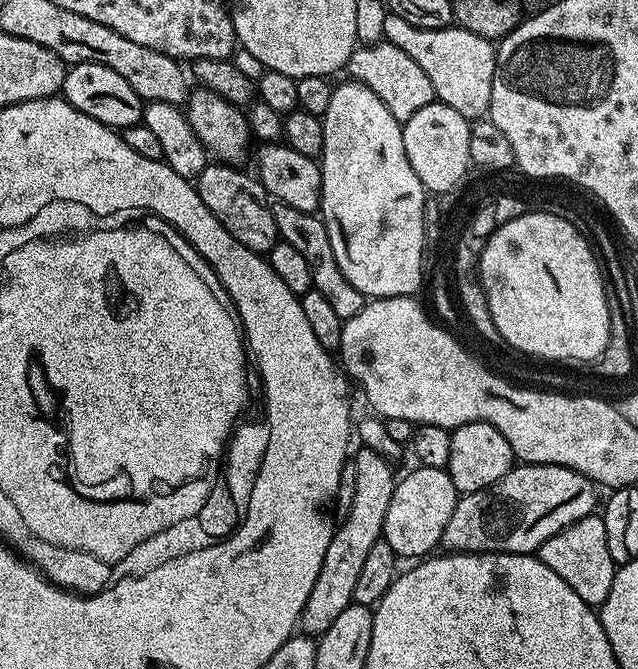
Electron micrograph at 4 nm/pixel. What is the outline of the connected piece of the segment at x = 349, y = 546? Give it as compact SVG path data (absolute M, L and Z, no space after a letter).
M361 447L359 451L360 453L357 456L355 453L350 460L354 466L354 474L350 477L351 484L353 483L352 505L349 506L344 521L341 524L339 521L335 525L330 538L330 546L326 546L326 558L322 558L322 570L318 570L318 578L314 578L314 590L310 590L310 598L306 598L306 606L300 615L299 627L313 638L318 638L323 632L330 630L330 626L337 620L338 614L342 614L342 610L346 610L346 606L352 603L354 586L358 582L358 573L362 570L362 562L370 551L370 546L374 546L374 542L382 539L386 510L390 506L390 494L394 494L396 489L398 476L397 473L392 473L393 465L389 460L382 458L369 448Z

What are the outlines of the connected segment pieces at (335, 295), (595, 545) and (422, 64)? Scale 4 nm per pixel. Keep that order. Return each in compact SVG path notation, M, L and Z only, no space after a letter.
M277 202L272 204L272 213L276 223L277 237L283 243L294 246L294 250L299 250L302 258L306 258L306 262L310 265L313 289L318 294L322 294L322 298L326 298L326 302L330 302L330 307L334 309L334 314L338 314L341 322L354 318L354 314L358 314L364 309L366 297L358 290L354 290L354 286L350 286L350 282L346 282L342 270L338 270L338 262L334 262L334 250L330 250L324 221L320 219L319 215L304 213L293 206Z
M603 515L578 518L578 522L558 530L558 534L542 542L538 558L543 564L550 566L550 570L554 570L554 574L558 574L558 578L562 578L562 582L566 582L566 586L570 586L570 590L574 590L574 594L582 598L582 602L593 606L606 602L606 594L610 594L618 565L614 558L610 558L610 546L606 546L606 522Z
M389 14L384 23L384 39L398 50L410 54L414 62L430 78L436 100L458 110L470 122L487 117L490 106L490 86L494 86L496 50L493 41L482 38L459 26L447 28L419 28L410 26L406 18Z

